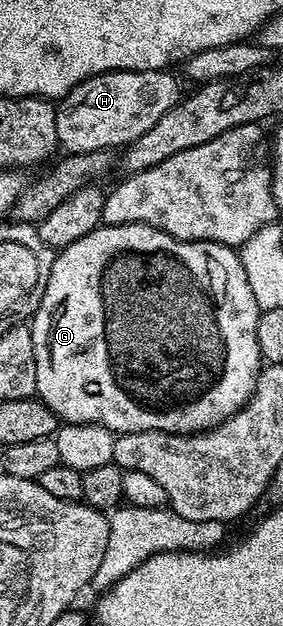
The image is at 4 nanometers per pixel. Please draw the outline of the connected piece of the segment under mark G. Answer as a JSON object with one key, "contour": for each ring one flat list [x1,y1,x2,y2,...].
{"contour":[[104,224,90,234,86,234,86,238,78,238,78,242,70,242,70,246,61,248,55,253,50,278,46,282,46,290,42,294,42,302,38,306,38,310,30,317,30,327,34,338,34,362,36,363,36,396,43,400,46,406,50,406,50,410,54,410,54,414,59,416,64,424,100,424,103,428,109,428,117,434,158,430,159,432,169,432,175,436,191,436,210,428,216,428,222,422,229,420,235,412,239,412,241,406,251,398,252,392,256,388,256,380,259,379,262,371,262,357,258,344,258,322,261,311,254,298,254,290,250,290,250,282,246,282,246,270,242,270,240,253,235,247,205,240,175,240,170,234,145,224]]}

